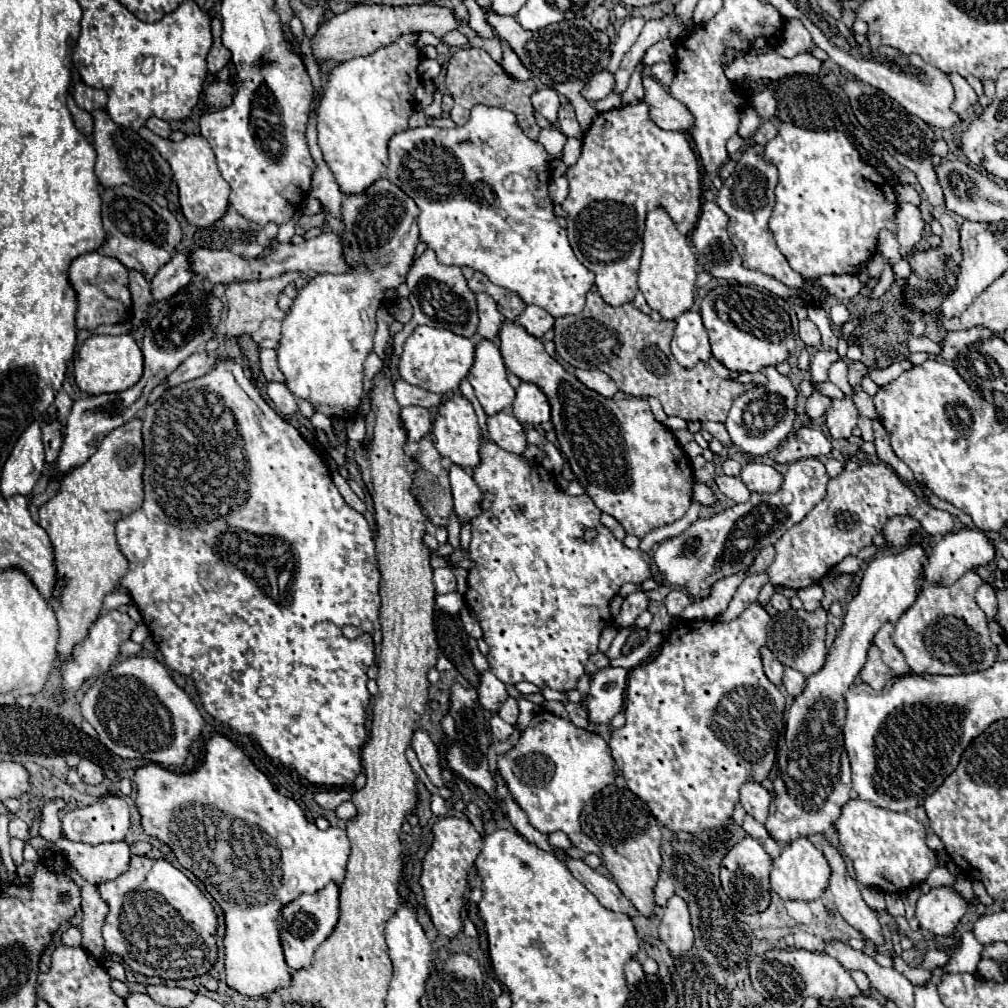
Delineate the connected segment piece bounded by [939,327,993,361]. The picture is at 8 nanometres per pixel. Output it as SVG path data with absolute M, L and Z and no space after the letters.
M973 327L973 329L967 329L967 331L945 333L945 339L943 339L939 357L943 361L953 361L961 349L969 347L977 339L987 339L987 337L993 337L993 333L989 329L985 329L985 327Z

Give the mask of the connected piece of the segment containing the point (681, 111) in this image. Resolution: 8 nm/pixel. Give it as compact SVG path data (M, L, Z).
M643 77L643 87L643 101L649 105L649 117L657 127L687 131L693 125L691 113L677 99L673 99L653 77Z

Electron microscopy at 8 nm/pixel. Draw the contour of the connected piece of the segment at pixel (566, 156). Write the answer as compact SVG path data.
M567 139L567 145L565 145L565 151L563 151L563 163L567 167L575 165L575 161L579 159L581 155L581 141L579 139Z

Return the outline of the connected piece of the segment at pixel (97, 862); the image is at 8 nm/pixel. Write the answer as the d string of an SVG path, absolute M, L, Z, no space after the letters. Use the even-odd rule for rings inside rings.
M59 839L55 851L65 855L67 861L93 885L101 881L115 879L127 871L129 863L129 845L127 843L105 843L105 845L85 845L79 841Z

